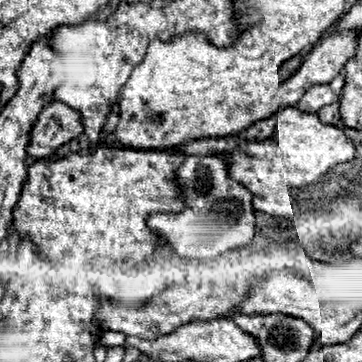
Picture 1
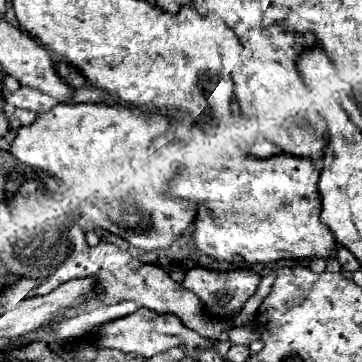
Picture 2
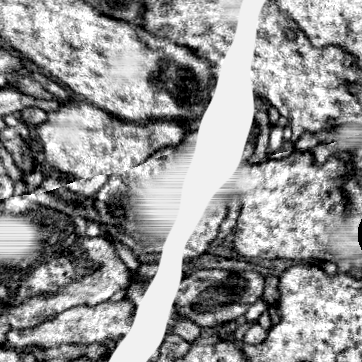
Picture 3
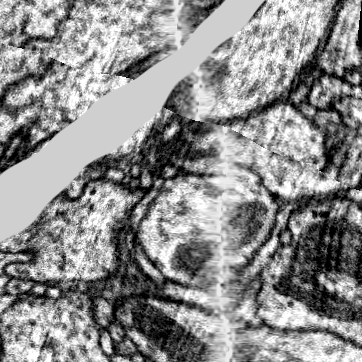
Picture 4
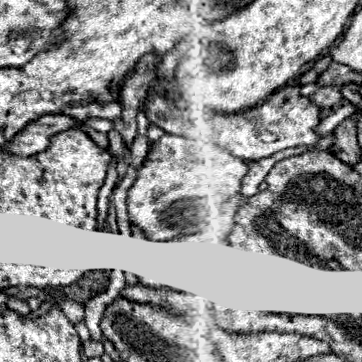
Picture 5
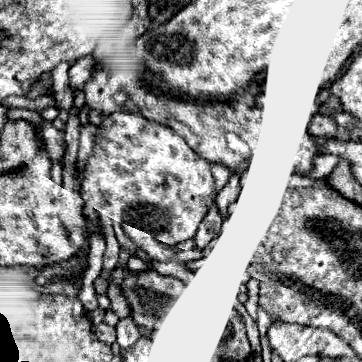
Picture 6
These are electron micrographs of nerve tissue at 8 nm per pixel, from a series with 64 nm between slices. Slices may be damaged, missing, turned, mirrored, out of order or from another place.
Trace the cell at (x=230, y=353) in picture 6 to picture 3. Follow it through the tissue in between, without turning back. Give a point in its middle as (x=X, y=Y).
(x=210, y=296)

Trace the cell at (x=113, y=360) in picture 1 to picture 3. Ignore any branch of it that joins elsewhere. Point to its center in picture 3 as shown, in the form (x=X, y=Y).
(x=254, y=335)

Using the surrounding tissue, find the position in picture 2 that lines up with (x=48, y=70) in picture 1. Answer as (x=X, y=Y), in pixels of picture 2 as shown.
(x=308, y=63)

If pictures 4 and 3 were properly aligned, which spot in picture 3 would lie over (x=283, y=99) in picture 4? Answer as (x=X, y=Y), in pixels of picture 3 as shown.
(x=74, y=97)

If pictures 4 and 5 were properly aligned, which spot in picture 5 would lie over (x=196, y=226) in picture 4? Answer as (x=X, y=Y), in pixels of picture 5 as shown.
(x=180, y=186)

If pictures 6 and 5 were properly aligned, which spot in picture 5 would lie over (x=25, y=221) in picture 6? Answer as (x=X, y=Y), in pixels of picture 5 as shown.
(x=38, y=203)

